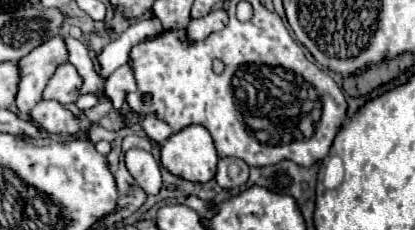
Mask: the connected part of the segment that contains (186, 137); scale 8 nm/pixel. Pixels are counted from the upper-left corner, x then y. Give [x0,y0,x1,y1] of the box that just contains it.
[162,126,218,182]

